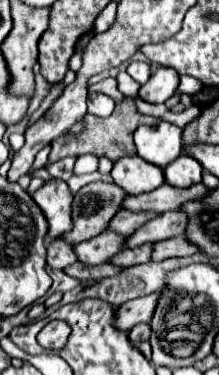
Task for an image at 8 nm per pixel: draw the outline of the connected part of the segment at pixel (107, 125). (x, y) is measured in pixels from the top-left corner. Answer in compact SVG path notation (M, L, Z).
M125 98L121 104L115 106L113 114L107 118L95 118L91 114L85 114L83 118L83 130L79 134L65 134L55 138L55 142L51 142L51 154L49 154L49 162L61 160L65 156L81 156L81 154L95 154L95 156L107 156L111 162L117 162L123 156L131 156L135 154L135 144L133 144L133 132L141 126L141 124L149 124L155 126L159 124L161 118L151 118L151 116L143 116L137 112L133 98Z

